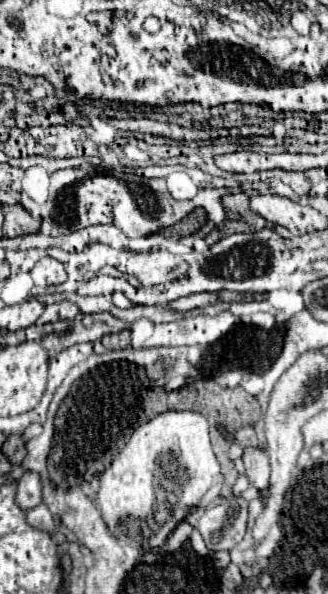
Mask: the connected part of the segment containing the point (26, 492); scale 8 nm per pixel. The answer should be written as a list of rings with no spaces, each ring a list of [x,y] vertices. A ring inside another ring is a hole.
[[[24,472],[24,476],[18,480],[18,490],[16,490],[16,504],[28,512],[36,508],[42,502],[42,484],[40,476],[34,472]]]

